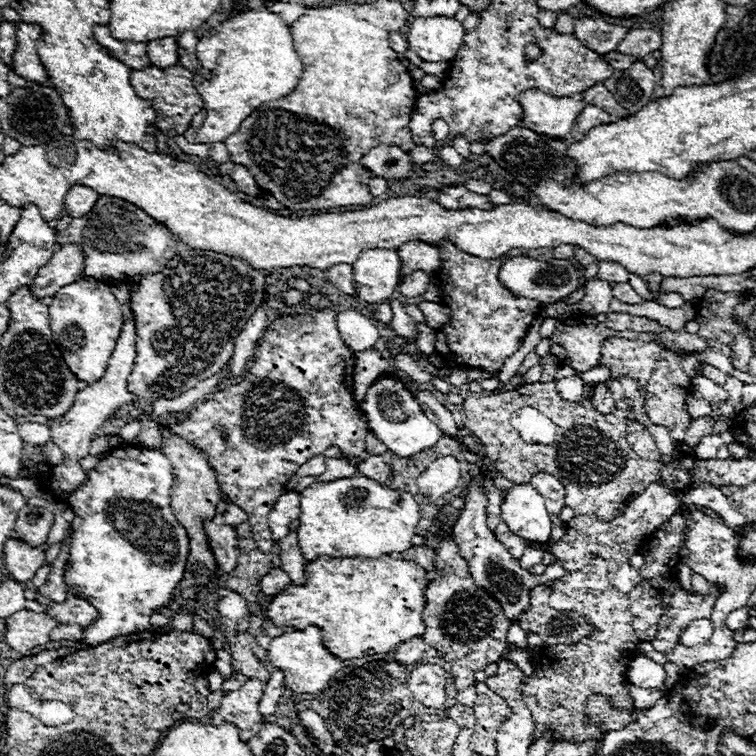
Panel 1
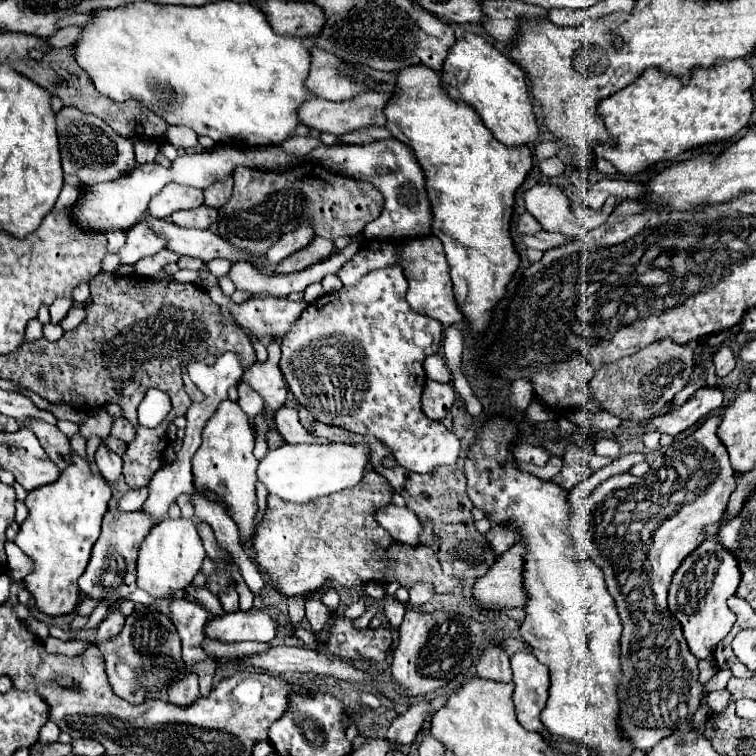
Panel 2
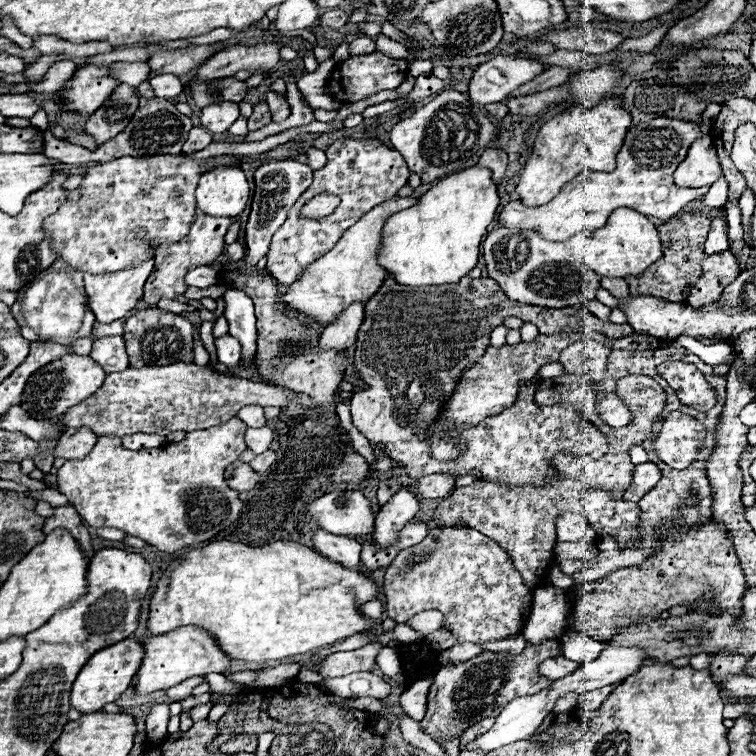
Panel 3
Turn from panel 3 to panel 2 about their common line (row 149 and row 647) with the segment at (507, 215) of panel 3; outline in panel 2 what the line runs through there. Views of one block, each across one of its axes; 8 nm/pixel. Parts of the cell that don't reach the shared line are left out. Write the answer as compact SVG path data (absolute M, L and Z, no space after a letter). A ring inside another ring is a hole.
M710 416L692 432L682 444L670 444L650 464L650 470L638 478L630 472L616 474L596 486L590 494L588 512L588 536L584 548L592 562L604 572L606 588L612 594L618 614L622 618L622 684L620 696L620 726L624 734L634 742L638 750L648 752L662 738L676 730L690 730L688 720L700 708L704 698L704 686L698 682L698 658L690 654L690 648L682 636L680 622L670 614L666 606L668 584L680 562L704 540L702 528L722 518L728 498L734 490L734 470L728 460L726 448L716 436L720 418Z

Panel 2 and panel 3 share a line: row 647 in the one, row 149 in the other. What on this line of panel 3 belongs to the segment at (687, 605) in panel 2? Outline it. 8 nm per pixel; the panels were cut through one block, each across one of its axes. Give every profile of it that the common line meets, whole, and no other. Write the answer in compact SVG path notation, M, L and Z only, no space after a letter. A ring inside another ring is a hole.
M710 136L694 140L684 162L674 172L674 182L680 188L712 186L722 176L722 166Z

